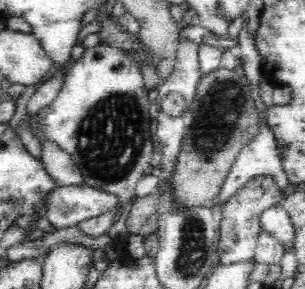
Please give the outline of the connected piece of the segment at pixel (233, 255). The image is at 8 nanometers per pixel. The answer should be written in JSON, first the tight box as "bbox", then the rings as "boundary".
{"bbox":[216,174,284,264],"boundary":[[[271,174],[254,176],[239,188],[223,205],[221,220],[219,223],[219,239],[216,244],[218,262],[222,264],[234,264],[253,260],[258,235],[261,231],[260,212],[278,204],[284,198],[281,188],[276,184]]]}

